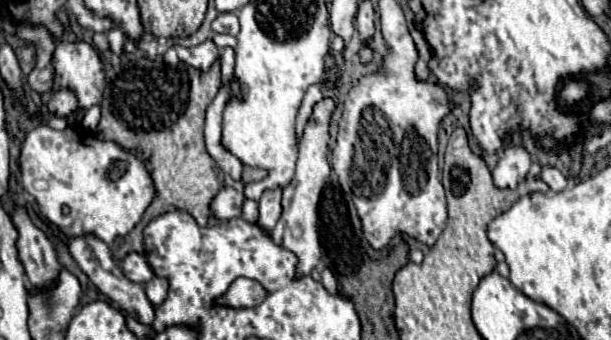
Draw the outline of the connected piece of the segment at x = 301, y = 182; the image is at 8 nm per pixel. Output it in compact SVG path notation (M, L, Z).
M330 98L318 102L314 106L314 114L308 120L308 126L304 130L300 148L298 148L298 162L296 162L296 174L292 182L284 188L282 196L282 216L276 224L276 228L270 232L274 242L284 246L286 250L294 252L300 260L298 264L298 274L310 274L310 270L318 264L322 256L320 248L320 238L318 238L318 202L322 188L326 184L326 178L330 174L330 164L328 164L328 122L330 122L330 112L334 108L334 102Z

